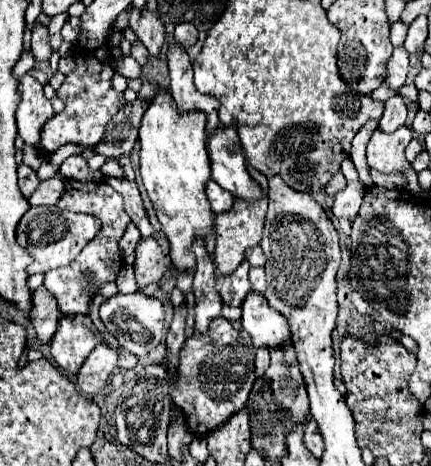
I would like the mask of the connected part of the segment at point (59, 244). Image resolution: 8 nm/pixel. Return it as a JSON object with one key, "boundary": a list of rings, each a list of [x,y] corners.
{"boundary":[[[31,207],[17,229],[17,241],[21,243],[21,247],[25,247],[31,255],[33,255],[33,265],[29,267],[29,273],[47,273],[51,269],[57,269],[61,265],[69,265],[85,247],[85,243],[89,243],[89,239],[93,239],[93,235],[97,235],[97,231],[101,229],[101,221],[93,215],[83,215],[83,213],[71,213],[71,211],[63,211],[59,207]]]}

